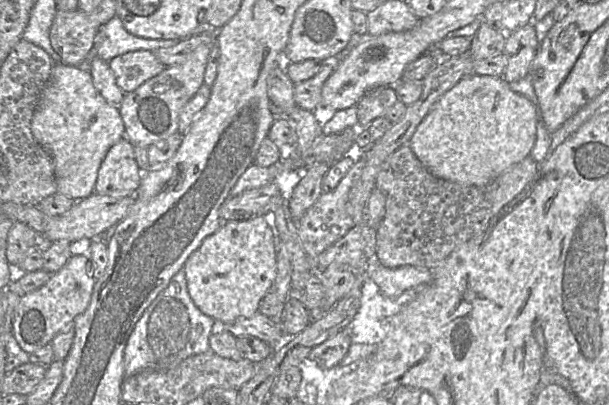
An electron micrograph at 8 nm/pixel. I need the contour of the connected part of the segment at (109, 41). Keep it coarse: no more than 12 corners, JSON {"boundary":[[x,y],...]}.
{"boundary":[[114,16],[94,38],[86,63],[107,62],[127,52],[177,45],[181,40],[146,39],[130,34]]}

